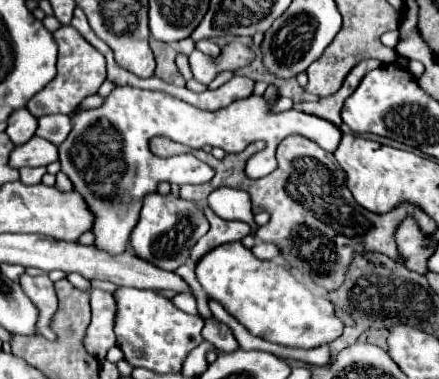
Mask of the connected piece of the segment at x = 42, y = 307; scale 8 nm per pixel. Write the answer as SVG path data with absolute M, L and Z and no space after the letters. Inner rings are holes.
M23 274L19 278L21 288L25 294L29 294L29 300L37 306L39 310L39 320L37 320L37 334L45 336L47 340L57 340L55 332L49 328L49 322L57 310L57 294L53 288L53 282L49 280L47 274L41 276L27 276Z

